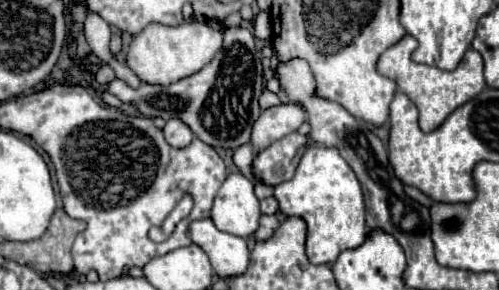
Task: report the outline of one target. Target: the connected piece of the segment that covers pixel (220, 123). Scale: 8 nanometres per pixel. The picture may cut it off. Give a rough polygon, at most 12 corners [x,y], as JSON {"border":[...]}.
{"border":[[246,27],[168,87],[108,91],[144,117],[178,117],[204,143],[250,141],[264,91]]}

